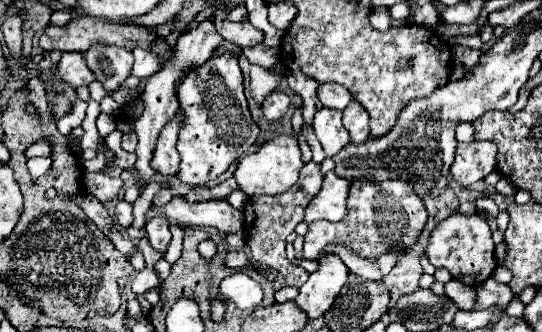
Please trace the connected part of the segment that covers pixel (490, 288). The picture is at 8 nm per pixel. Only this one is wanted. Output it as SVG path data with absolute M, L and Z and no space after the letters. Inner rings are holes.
M493 277L475 286L475 291L477 298L474 310L497 306L502 314L514 297L509 285L497 283Z

